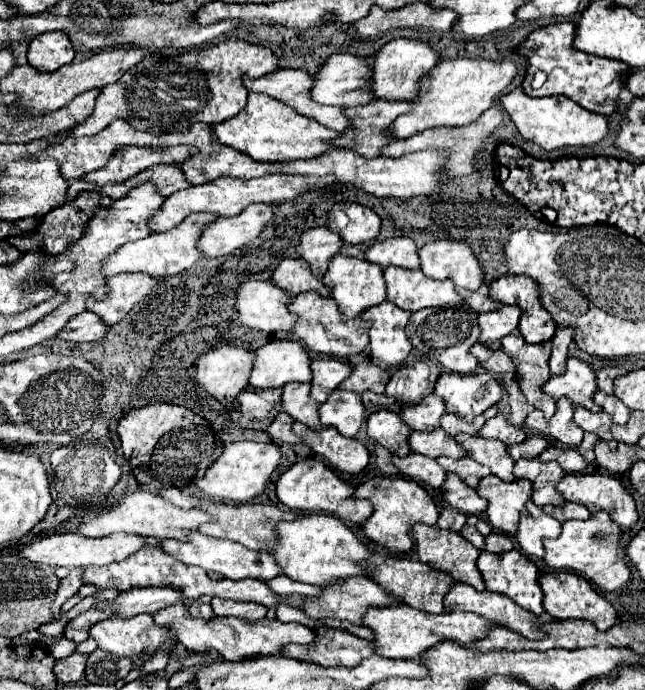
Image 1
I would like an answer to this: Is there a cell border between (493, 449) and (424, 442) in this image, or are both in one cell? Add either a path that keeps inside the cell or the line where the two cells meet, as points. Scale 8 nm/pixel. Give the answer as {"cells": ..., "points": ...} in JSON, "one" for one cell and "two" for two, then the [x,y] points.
{"cells":"two","points":[[454,436],[454,439],[456,439],[456,441],[460,443],[460,445],[464,447],[464,449],[467,451],[467,456]]}

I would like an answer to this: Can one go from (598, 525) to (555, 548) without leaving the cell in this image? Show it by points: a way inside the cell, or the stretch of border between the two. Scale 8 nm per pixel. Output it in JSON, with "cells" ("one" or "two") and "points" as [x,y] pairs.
{"cells":"one","points":[[583,538],[563,551]]}

